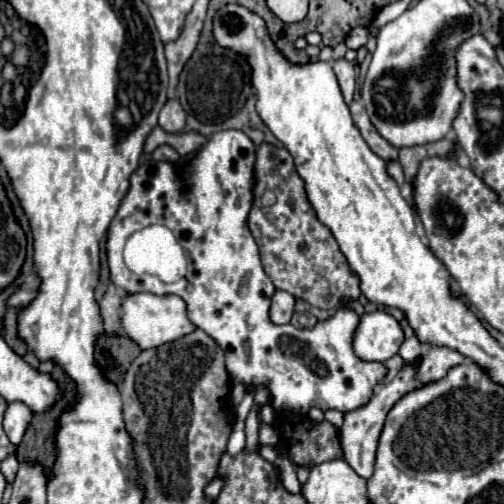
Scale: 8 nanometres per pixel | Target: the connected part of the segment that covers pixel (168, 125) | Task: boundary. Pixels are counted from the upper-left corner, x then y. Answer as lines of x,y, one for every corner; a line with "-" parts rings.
169,99
165,103
165,107
159,113
159,125
167,131
167,133
179,133
183,131
183,121
187,119
187,115
183,117
183,107
179,105
177,99

